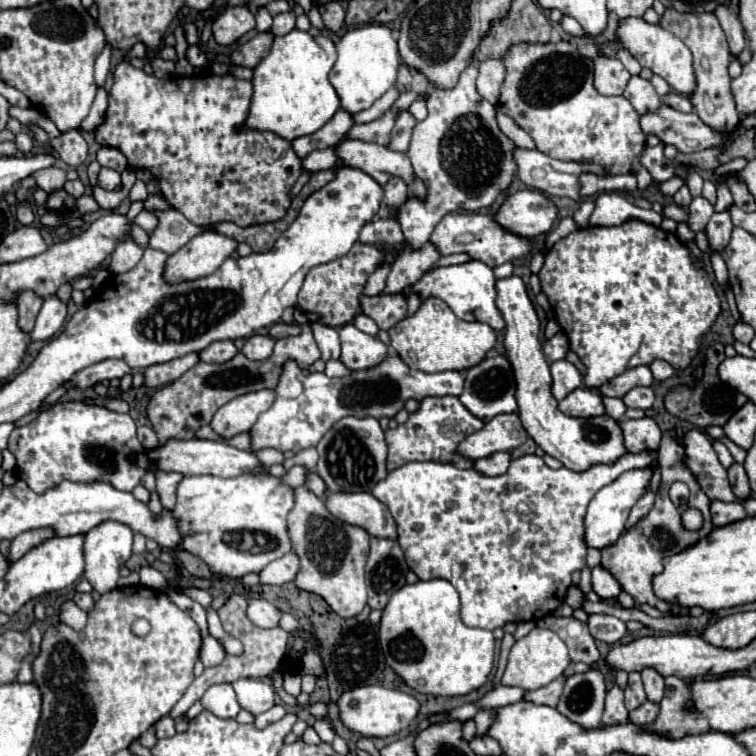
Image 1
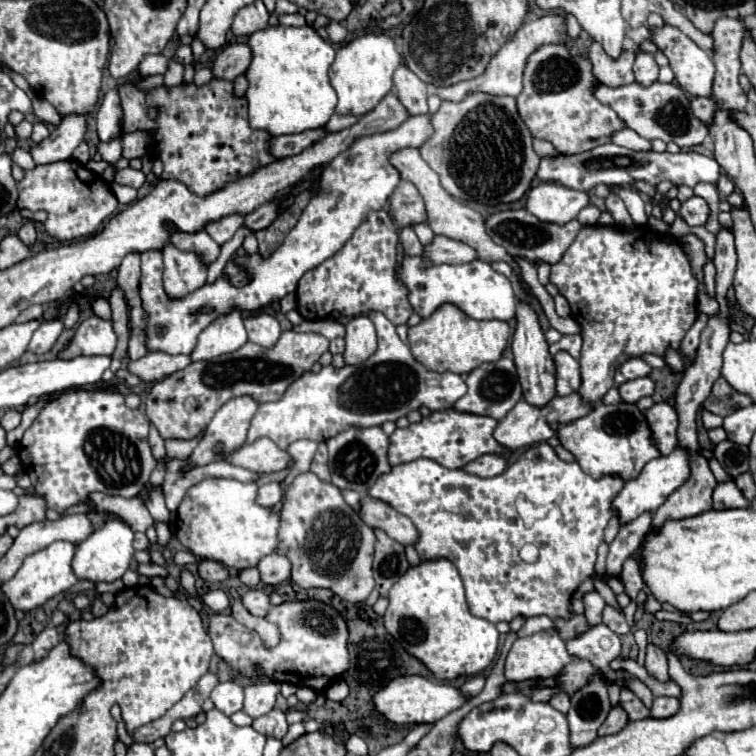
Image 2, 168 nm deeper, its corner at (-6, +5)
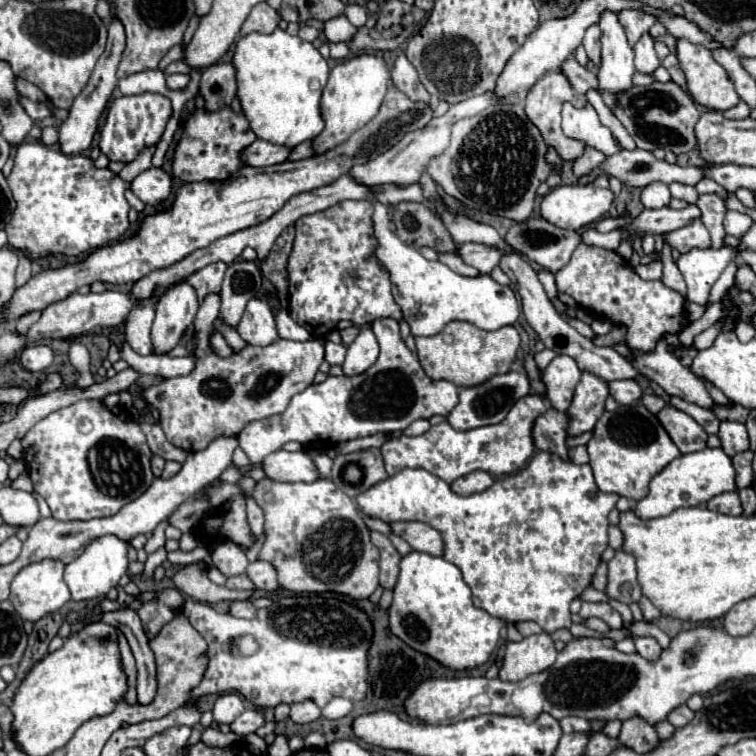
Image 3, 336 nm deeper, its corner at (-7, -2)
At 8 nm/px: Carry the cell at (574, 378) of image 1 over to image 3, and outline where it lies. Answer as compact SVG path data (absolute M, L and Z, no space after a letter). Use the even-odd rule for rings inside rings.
M555 356L551 364L543 370L547 400L555 410L565 412L569 408L579 378L581 378L581 368L571 356Z

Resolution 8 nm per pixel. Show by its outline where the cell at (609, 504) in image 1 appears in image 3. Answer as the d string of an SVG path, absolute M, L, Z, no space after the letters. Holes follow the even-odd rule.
M703 448L699 452L691 452L675 458L667 468L663 468L649 484L649 494L635 502L633 512L641 520L651 520L659 516L667 516L677 508L699 506L711 500L721 492L733 492L735 488L735 470L731 466L731 458L721 448Z

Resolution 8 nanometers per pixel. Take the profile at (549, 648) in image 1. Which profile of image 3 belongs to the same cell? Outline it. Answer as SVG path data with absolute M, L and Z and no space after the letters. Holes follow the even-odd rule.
M535 634L521 642L509 642L503 656L503 668L499 678L507 682L519 682L525 676L547 670L557 658L557 650L549 634Z

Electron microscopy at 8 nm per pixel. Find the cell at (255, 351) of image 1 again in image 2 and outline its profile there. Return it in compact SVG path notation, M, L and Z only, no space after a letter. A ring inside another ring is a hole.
M264 311L246 317L244 327L248 331L248 341L252 341L256 345L262 345L262 347L272 347L282 333L276 317L268 315Z

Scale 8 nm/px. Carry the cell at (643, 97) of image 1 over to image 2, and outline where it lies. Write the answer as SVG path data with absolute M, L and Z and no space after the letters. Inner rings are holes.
M640 51L636 53L636 61L634 61L634 75L636 81L640 85L650 85L658 79L658 63L654 61L654 55Z

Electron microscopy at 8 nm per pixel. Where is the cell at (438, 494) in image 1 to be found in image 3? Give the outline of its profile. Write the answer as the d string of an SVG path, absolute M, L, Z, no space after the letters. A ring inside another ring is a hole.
M535 452L525 468L497 478L491 488L477 494L455 494L445 480L439 480L439 476L427 470L405 468L359 494L357 506L363 514L381 518L383 522L417 520L439 530L445 544L443 558L463 572L463 580L471 588L473 604L477 608L505 624L533 620L551 634L559 628L571 628L573 624L569 604L591 584L601 554L607 548L607 516L617 500L617 494L605 494L595 488L589 464L577 466L551 452Z

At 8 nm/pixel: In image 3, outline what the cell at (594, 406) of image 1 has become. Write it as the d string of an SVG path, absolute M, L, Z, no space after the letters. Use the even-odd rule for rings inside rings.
M547 408L533 424L531 430L531 438L537 450L545 450L545 452L553 452L557 456L561 456L563 460L567 458L567 446L565 446L565 438L567 438L567 428L569 428L569 416L565 412L559 412L555 408Z

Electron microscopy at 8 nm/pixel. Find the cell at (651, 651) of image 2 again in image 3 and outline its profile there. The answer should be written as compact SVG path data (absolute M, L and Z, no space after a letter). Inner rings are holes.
M649 636L635 638L635 648L637 648L637 654L641 654L643 658L651 662L655 662L661 656L661 646L657 644L655 638L649 638Z

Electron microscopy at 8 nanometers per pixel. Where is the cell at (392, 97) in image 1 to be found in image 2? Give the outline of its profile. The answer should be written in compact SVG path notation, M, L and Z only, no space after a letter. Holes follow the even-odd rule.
M332 115L330 121L322 127L326 133L334 133L334 131L342 131L350 125L354 125L360 117L352 117L352 115Z

